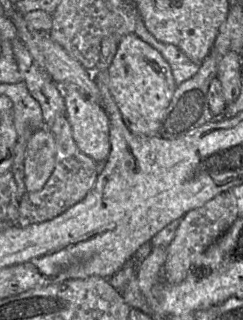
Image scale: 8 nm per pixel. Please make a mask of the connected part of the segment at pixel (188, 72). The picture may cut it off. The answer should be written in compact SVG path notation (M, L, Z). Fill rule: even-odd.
M140 18L138 19L134 34L163 56L172 69L177 85L192 78L199 70L199 65L193 63L179 48L172 44L157 40L146 29Z

